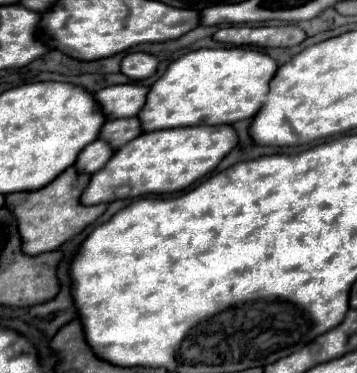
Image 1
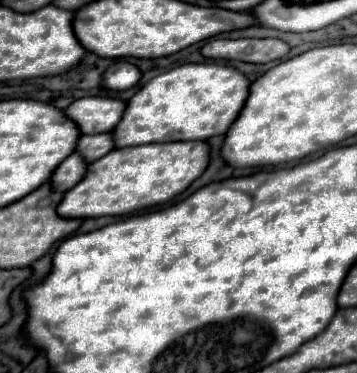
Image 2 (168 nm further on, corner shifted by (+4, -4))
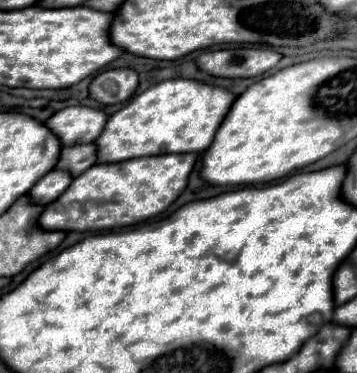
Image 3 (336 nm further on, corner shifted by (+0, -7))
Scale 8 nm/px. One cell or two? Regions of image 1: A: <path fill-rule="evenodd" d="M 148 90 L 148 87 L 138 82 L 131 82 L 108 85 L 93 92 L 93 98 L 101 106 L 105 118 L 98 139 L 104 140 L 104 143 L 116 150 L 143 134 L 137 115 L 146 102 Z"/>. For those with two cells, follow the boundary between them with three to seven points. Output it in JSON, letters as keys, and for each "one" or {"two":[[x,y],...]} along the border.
{"A":{"two":[[136,117],[124,116],[105,122]]}}

